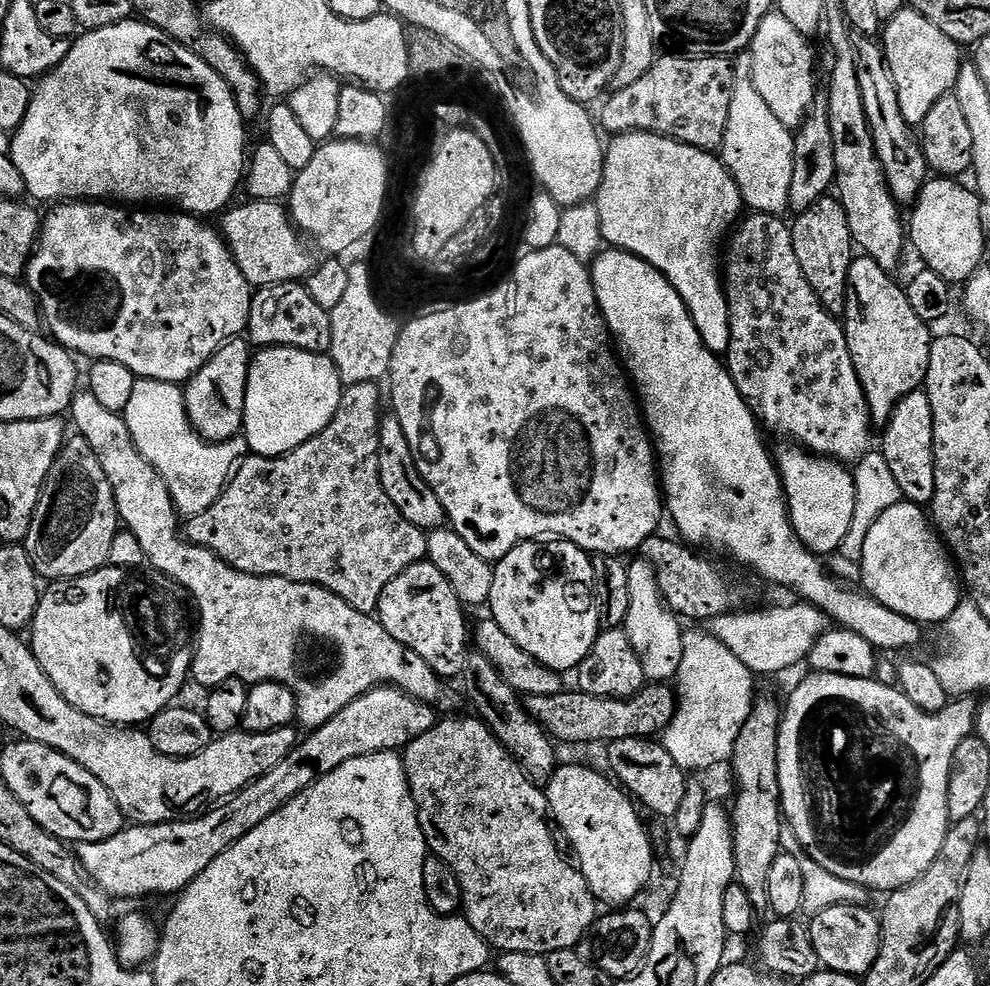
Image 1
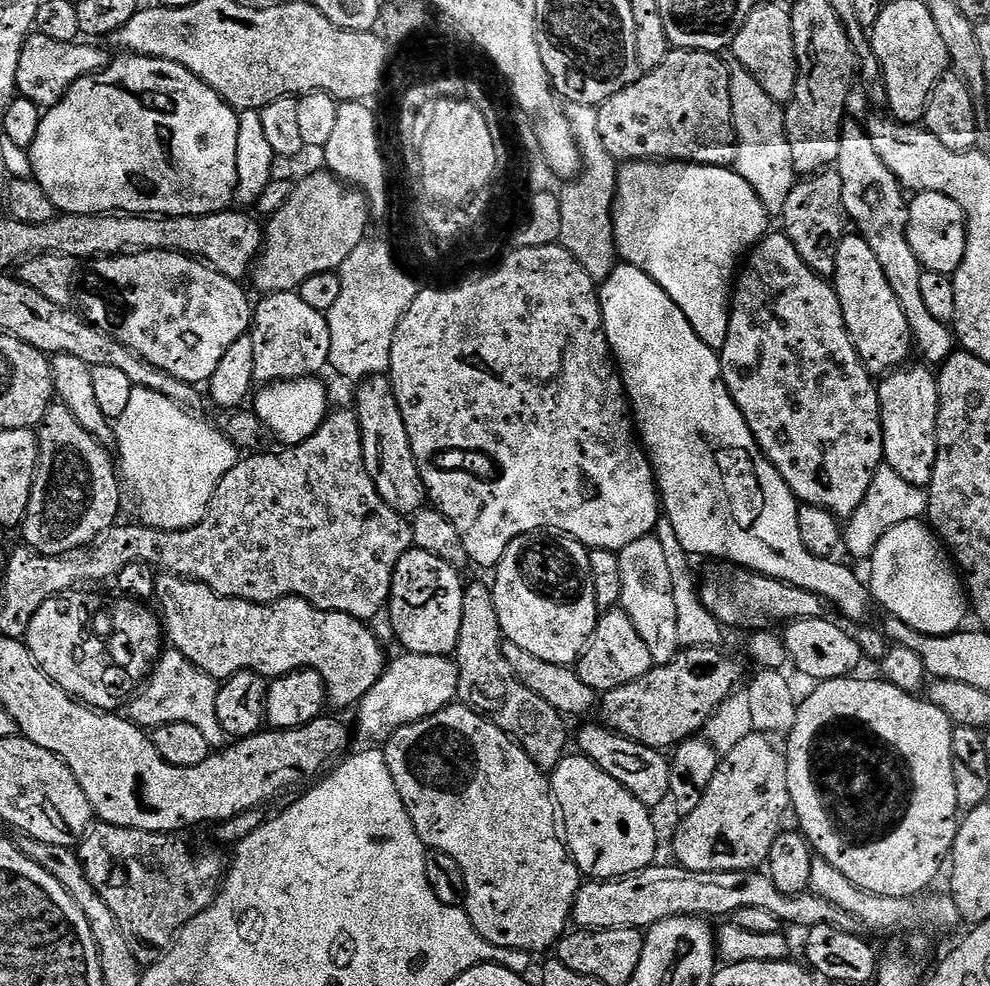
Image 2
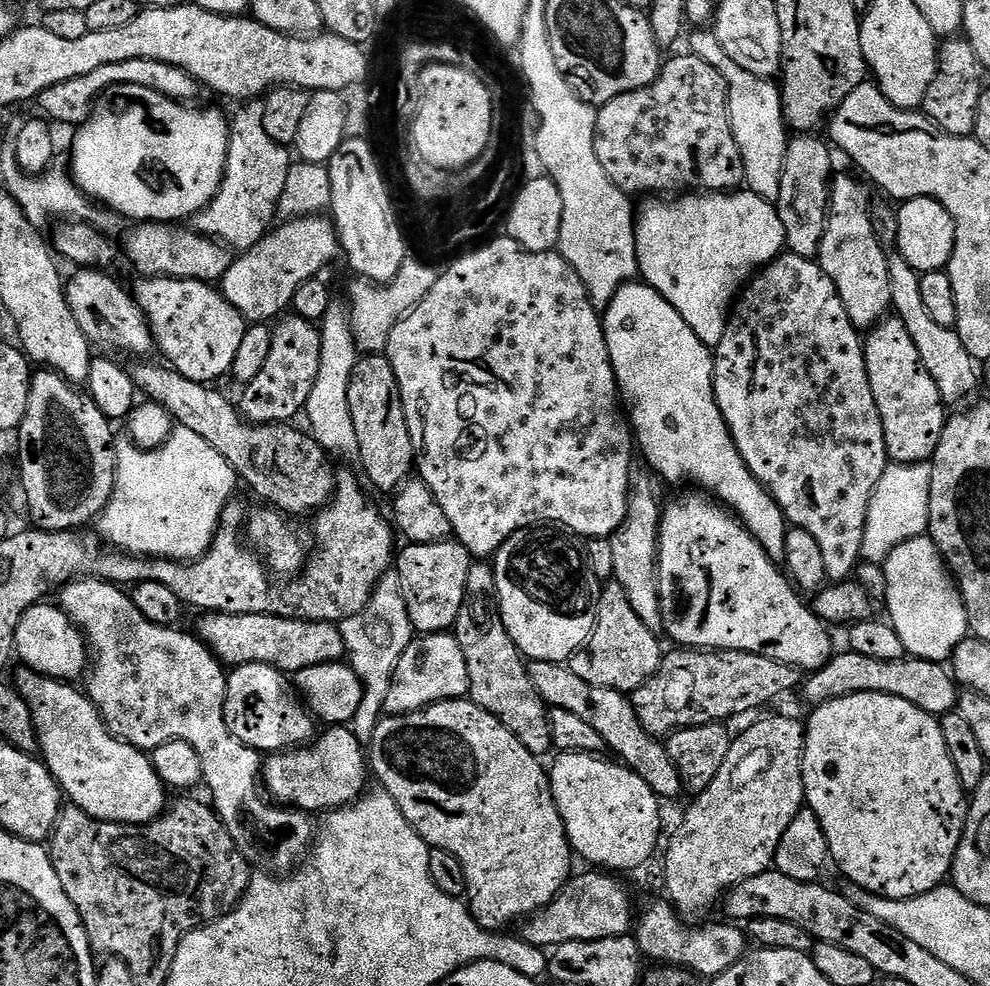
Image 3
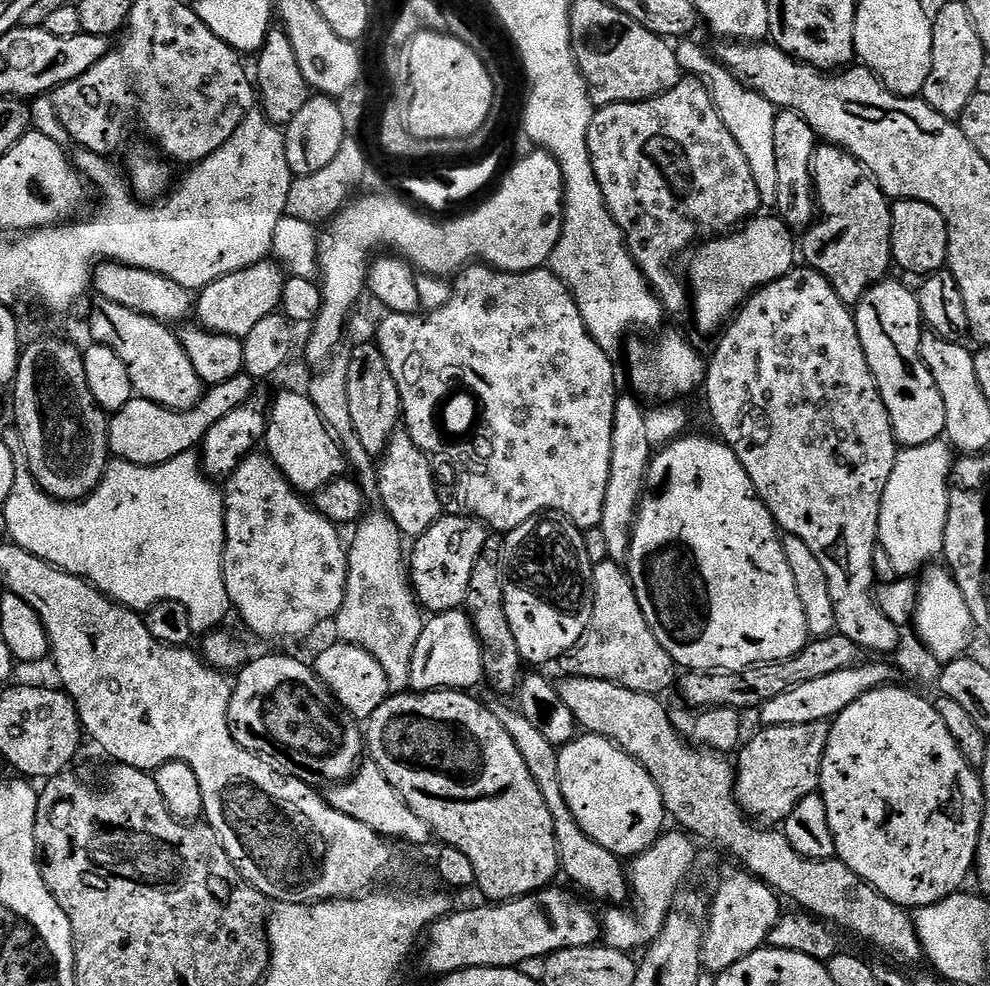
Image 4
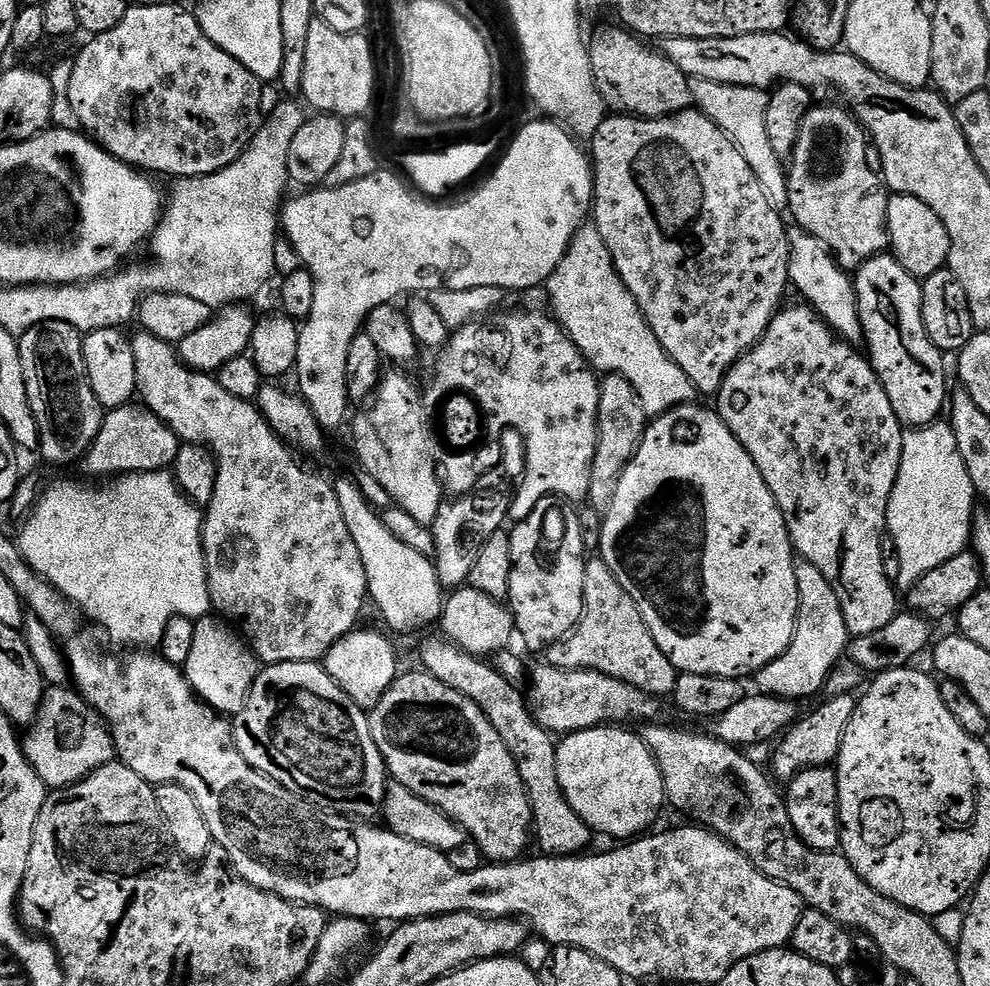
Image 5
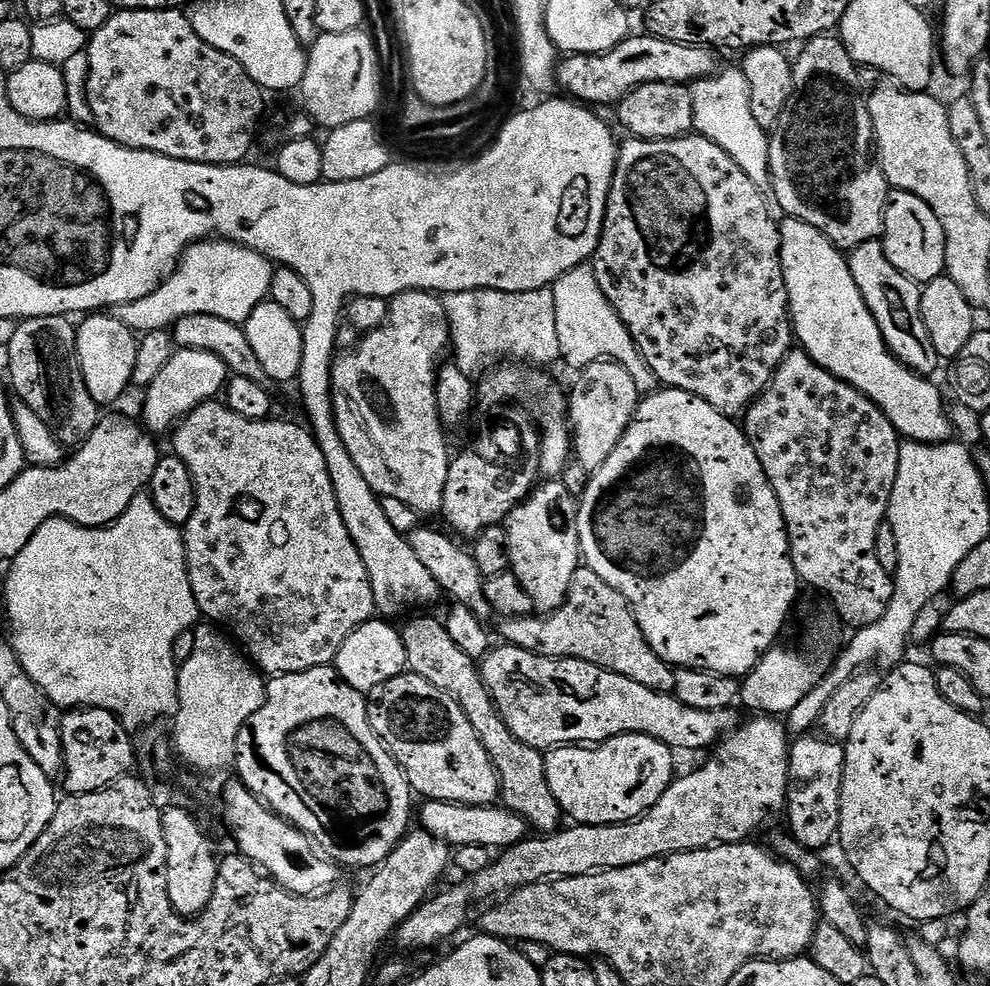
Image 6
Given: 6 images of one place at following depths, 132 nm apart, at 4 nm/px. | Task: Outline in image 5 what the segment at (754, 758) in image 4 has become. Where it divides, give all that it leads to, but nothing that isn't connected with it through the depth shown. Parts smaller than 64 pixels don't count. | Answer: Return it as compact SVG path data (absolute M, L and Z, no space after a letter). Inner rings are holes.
M855 695L828 696L825 704L820 704L808 717L797 719L791 728L779 737L770 756L770 772L777 781L787 782L807 768L826 768L835 761L840 752L840 739L850 726L850 718L858 703ZM780 744L780 745L779 745ZM776 776L777 777L776 777ZM780 779L780 780L779 780Z

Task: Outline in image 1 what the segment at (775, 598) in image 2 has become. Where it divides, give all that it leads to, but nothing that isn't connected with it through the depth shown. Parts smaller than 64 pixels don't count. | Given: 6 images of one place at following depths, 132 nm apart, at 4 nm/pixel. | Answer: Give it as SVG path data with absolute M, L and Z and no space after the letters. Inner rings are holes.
M657 534L646 538L642 549L643 559L648 560L650 566L654 566L656 581L660 593L664 595L664 602L673 612L685 621L688 619L707 622L743 605L740 604L744 600L743 590L732 589L731 582L724 577L724 572L718 565L711 564L708 560L699 560L687 543L676 540L667 540L664 534Z

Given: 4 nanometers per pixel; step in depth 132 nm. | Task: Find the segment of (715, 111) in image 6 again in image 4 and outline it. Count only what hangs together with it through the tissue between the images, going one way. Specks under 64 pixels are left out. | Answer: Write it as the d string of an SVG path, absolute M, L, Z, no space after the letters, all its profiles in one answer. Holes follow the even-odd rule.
M692 38L681 39L675 49L681 70L706 81L718 114L722 122L726 122L726 130L730 130L730 134L734 134L734 142L742 146L742 154L746 154L746 162L750 162L750 174L754 174L754 186L758 186L761 205L775 205L778 198L778 157L774 155L774 122L778 111L776 105L771 104L766 97L759 96L728 69L717 64L709 53L708 56L704 53L703 46L695 44Z

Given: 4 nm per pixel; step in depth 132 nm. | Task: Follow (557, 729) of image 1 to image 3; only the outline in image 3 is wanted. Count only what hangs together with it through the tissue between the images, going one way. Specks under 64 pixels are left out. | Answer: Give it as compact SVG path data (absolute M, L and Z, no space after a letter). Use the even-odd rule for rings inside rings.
M672 650L663 657L660 668L638 690L630 693L632 706L638 714L638 722L650 735L667 738L680 728L718 724L731 721L731 716L744 716L787 692L801 687L802 672L792 664L774 662L774 658L766 658L749 652L722 652L719 650Z

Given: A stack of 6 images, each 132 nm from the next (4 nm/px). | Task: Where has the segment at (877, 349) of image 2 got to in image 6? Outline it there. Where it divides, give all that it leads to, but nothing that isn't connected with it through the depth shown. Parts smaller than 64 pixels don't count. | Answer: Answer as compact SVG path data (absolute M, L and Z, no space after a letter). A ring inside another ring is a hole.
M832 34L823 36L813 36L799 49L800 57L795 57L792 65L792 73L794 74L794 90L790 94L790 102L786 102L786 110L782 110L782 118L778 118L776 127L771 129L768 138L768 149L770 150L770 178L772 179L772 189L778 198L778 202L782 206L784 216L793 220L801 220L810 226L814 226L814 230L818 230L822 235L835 244L841 250L851 250L862 246L862 242L870 242L871 240L880 240L884 235L884 211L888 205L888 194L890 185L888 179L884 177L884 173L874 163L874 156L870 149L874 144L872 134L872 119L868 113L868 105L863 95L859 96L854 89L848 88L848 84L856 84L860 80L858 73L858 65L852 61L850 54L846 50L846 46L839 38Z

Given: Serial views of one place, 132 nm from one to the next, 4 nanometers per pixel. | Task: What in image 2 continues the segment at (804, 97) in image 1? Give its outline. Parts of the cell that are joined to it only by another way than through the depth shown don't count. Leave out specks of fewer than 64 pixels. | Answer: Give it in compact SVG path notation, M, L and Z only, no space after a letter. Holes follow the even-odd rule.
M761 3L746 18L742 30L736 36L730 49L731 55L753 76L754 79L778 102L791 100L796 79L800 77L800 67L796 61L792 14L780 4Z

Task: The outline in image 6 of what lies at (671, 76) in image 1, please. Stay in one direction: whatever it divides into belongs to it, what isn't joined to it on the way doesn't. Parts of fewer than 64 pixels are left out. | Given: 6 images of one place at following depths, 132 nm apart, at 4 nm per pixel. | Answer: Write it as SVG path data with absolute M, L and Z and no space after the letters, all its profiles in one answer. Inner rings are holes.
M699 134L679 136L673 140L638 140L628 138L619 145L616 154L616 169L608 195L608 205L604 215L604 225L596 254L590 261L590 267L598 278L598 286L602 286L602 294L618 310L618 318L630 330L630 338L638 346L646 366L656 376L657 381L666 388L681 388L714 406L724 416L739 417L747 412L764 391L778 370L778 366L788 357L794 348L794 333L788 310L788 291L786 278L782 270L780 257L780 225L777 220L770 218L770 210L766 210L766 202L746 178L742 166L722 150L710 138Z

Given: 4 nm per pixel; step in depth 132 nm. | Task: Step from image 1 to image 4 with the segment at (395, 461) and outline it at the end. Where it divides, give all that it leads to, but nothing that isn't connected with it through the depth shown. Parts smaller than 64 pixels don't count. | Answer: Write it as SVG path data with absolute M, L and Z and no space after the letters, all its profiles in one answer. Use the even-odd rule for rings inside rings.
M368 340L358 345L348 357L347 393L350 418L354 421L354 428L366 452L378 458L395 436L402 418L397 383L389 372L380 348L373 341Z

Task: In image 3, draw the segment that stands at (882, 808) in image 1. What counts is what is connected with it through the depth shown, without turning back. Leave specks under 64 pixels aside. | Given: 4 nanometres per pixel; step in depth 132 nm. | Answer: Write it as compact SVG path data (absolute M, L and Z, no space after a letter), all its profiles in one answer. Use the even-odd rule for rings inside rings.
M863 692L862 694L839 696L833 700L827 700L825 704L815 705L806 717L802 782L804 783L805 805L815 814L818 822L822 822L831 863L840 867L841 874L845 876L843 879L847 883L857 884L860 888L865 888L868 892L882 898L909 900L941 887L949 879L956 851L962 842L970 800L964 791L962 782L958 782L954 762L950 762L950 750L946 750L946 741L942 738L942 726L937 717L931 716L926 710L918 710L918 706L902 698L894 698L890 694Z

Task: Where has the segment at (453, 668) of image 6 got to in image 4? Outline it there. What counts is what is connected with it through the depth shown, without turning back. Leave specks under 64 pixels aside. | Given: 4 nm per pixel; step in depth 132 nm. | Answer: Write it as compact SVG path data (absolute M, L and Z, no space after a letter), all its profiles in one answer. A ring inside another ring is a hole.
M492 698L487 701L488 708L502 722L506 734L514 738L518 746L518 754L526 758L526 766L530 766L530 774L534 774L534 782L542 790L542 798L546 798L546 810L550 810L550 818L554 818L554 838L556 849L560 859L560 872L568 875L578 887L581 893L589 892L592 896L598 896L606 900L610 906L624 906L630 900L630 885L626 875L626 868L621 857L614 855L606 846L598 846L594 838L590 838L580 829L578 822L570 814L570 806L566 806L566 798L562 798L562 786L558 782L558 758L560 753L557 745L551 744L542 733L530 723L519 710L519 707L507 704L507 699Z

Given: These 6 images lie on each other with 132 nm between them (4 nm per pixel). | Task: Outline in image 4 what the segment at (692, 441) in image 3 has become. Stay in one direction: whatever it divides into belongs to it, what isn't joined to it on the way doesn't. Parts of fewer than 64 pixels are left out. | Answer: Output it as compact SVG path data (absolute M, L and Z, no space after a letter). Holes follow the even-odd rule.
M668 332L653 352L650 345L643 344L640 340L630 344L627 345L628 376L632 379L633 393L641 397L649 396L652 402L660 402L665 398L684 398L680 396L688 396L695 388L699 389L703 385L706 375L705 357L702 358L696 353L695 346L688 344L686 337L679 336L676 332Z

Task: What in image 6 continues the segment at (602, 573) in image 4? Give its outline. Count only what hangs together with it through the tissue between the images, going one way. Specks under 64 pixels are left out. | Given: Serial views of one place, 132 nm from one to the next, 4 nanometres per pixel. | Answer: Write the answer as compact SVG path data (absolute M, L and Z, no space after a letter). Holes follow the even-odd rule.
M581 566L570 582L568 596L558 610L547 614L513 616L499 621L500 636L505 645L521 648L530 654L538 654L555 660L574 658L602 666L614 674L622 674L647 686L649 690L675 693L676 674L646 642L632 608L614 586L606 586L594 570Z

